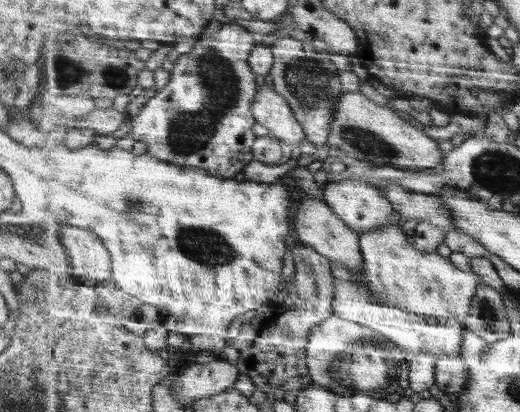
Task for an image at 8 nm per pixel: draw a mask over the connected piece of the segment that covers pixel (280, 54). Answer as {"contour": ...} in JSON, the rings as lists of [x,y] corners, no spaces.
{"contour":[[[292,37],[277,40],[272,45],[275,53],[275,64],[271,71],[274,79],[274,88],[288,99],[295,111],[299,122],[306,128],[308,140],[321,146],[329,141],[332,135],[332,123],[336,119],[338,101],[346,89],[343,77],[340,76],[340,67],[328,55],[328,51],[316,51],[312,42],[300,42]]]}

